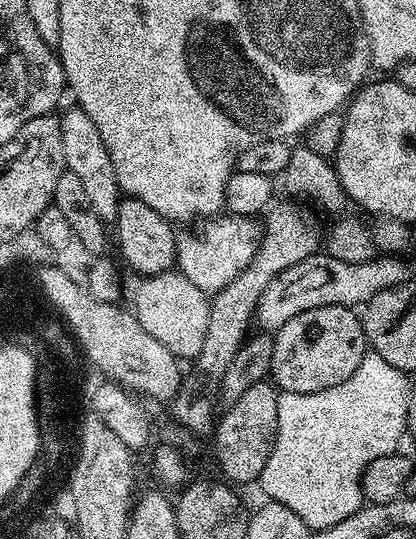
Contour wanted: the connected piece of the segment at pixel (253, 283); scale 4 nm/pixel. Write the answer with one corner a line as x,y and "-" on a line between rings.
295,202
284,203
281,207
273,206
267,212
266,218
262,223
262,234
260,244
254,253
254,257
250,261
250,265
246,265
246,269
242,269
242,273
238,273
238,277
234,277
234,281
230,281
230,285
226,285
226,289
213,294
210,299
210,325
206,327
206,341
202,343
200,354
196,356
191,364
192,372
183,376
180,384
180,394
171,400
172,415
177,424
183,429
190,430
193,433
201,433
200,431
211,432
214,427
214,415
212,419
212,405
216,405
218,401
218,392
220,382
226,373
226,369
230,365
230,361
234,361
234,353
238,353
238,349
243,347
249,338
250,332
254,327
256,318
256,310
258,309
258,301
262,297
262,293
266,293
266,285
270,285
270,281
274,281
274,277
278,277
286,269
290,269
290,265
298,265
298,261
306,261
306,257
317,254
322,239
316,236
316,227
310,220
304,216
304,211

